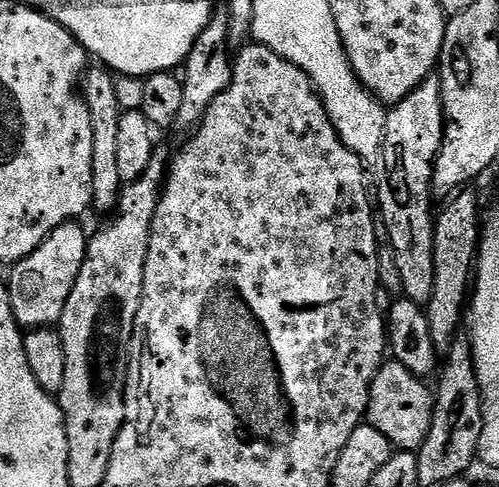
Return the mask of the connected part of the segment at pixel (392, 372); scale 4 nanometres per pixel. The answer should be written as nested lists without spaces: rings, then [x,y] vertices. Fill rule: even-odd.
[[[395,359],[381,365],[378,375],[372,380],[367,420],[374,428],[378,428],[397,450],[419,450],[420,444],[430,431],[436,403],[433,390],[428,390],[428,384],[425,378],[416,377],[402,362]]]

